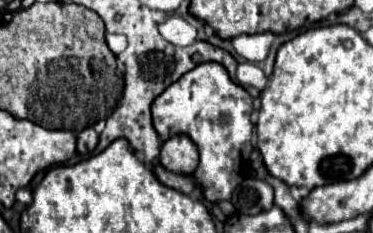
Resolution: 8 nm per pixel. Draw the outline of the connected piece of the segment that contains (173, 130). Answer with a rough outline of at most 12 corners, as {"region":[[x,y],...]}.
{"region":[[202,63],[152,103],[162,141],[198,147],[196,183],[230,199],[254,149],[252,97]]}

